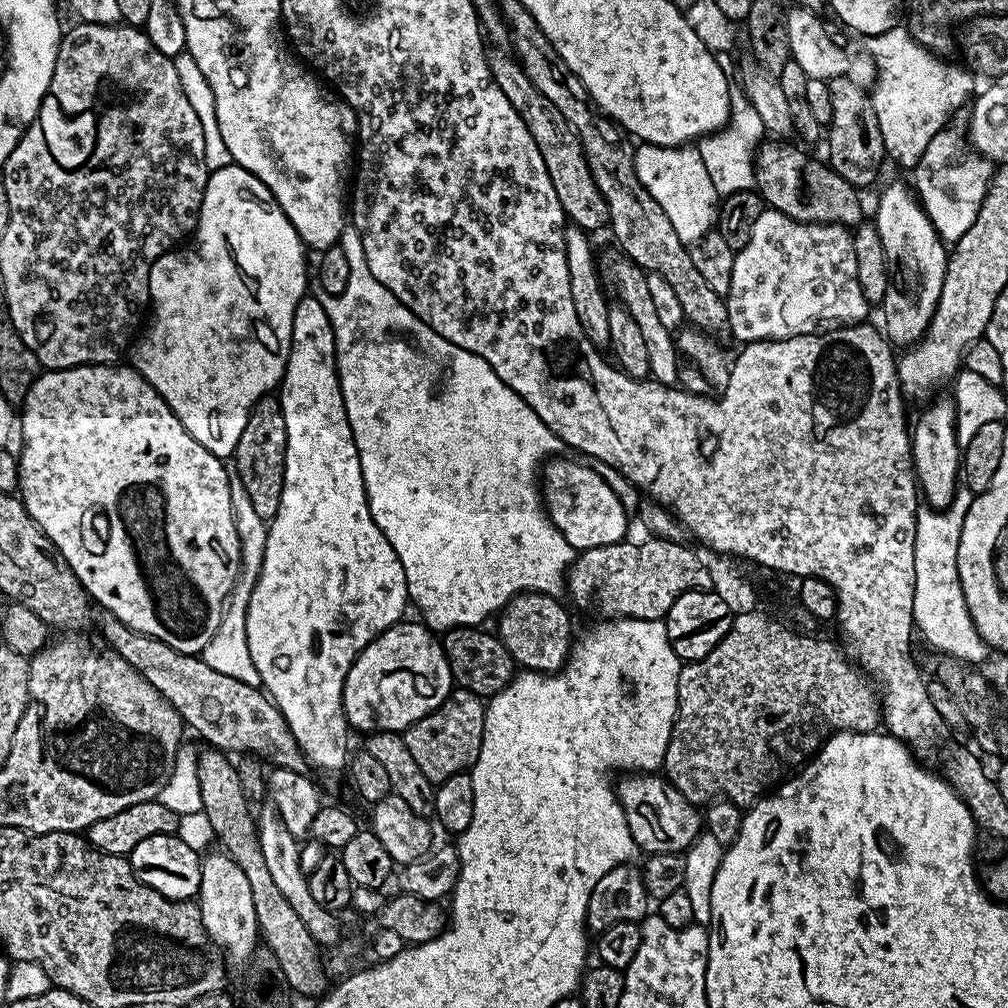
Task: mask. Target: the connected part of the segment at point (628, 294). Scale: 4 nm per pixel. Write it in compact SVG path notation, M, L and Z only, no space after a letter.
M611 250L599 257L598 268L605 281L612 280L616 292L620 295L619 303L638 322L642 335L646 337L646 350L650 350L650 373L659 384L675 385L680 379L680 353L676 351L673 333L658 319L654 301L650 299L648 276L643 268L639 268L629 256L619 250Z

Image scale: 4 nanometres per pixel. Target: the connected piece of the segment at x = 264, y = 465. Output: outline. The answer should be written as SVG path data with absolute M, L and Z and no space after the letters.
M269 394L263 396L250 410L246 430L242 430L242 438L238 438L238 446L234 453L234 461L236 460L234 475L242 478L242 486L246 486L246 495L250 497L250 503L253 504L258 518L266 522L274 518L278 502L282 498L287 437L286 418L280 405L280 397Z

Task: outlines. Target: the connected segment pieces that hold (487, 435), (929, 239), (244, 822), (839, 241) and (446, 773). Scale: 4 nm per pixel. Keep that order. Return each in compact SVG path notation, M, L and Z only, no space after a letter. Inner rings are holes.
M345 227L340 235L338 246L350 261L350 282L340 296L324 296L324 309L330 318L330 326L334 326L336 339L336 369L342 390L342 402L346 402L346 418L350 418L350 430L354 434L354 446L358 446L358 462L362 466L362 482L368 499L368 509L382 534L394 546L394 554L398 562L402 562L402 570L406 574L408 598L413 605L424 611L423 623L433 633L444 634L454 628L470 628L483 625L487 616L495 617L507 605L521 594L548 594L552 588L561 587L566 573L576 559L577 549L562 538L562 534L552 525L551 519L542 503L542 488L538 481L542 476L542 465L549 458L561 451L560 439L530 410L530 406L521 396L514 394L502 378L478 354L470 354L470 350L462 350L462 346L454 346L442 334L430 330L426 322L419 320L409 308L402 306L374 274L366 266L366 254L362 250L362 238L357 228Z
M892 184L880 192L880 205L874 223L886 254L890 277L882 305L883 327L893 345L912 346L924 339L924 332L942 294L944 271L948 265L946 244L908 184Z
M219 750L208 752L198 762L198 778L204 807L203 819L208 819L213 834L228 851L227 859L237 864L250 882L250 894L254 894L256 921L260 927L259 939L263 947L265 944L272 951L272 956L276 959L273 960L275 967L281 968L293 993L300 995L301 992L304 996L319 998L329 991L330 983L328 984L329 973L326 971L326 964L320 961L320 954L316 950L317 937L312 936L310 930L306 930L306 922L302 922L294 906L290 906L282 890L274 886L274 878L266 866L266 858L262 858L260 833L256 830L254 812L248 809L248 796L242 794L242 782L238 782L235 763Z
M765 210L758 214L758 222L754 222L754 234L750 234L750 242L741 252L736 253L734 262L734 274L730 278L730 290L726 297L728 306L727 331L732 332L741 345L753 344L759 340L789 340L795 336L815 336L825 330L831 330L841 326L851 326L867 321L870 305L862 294L862 286L858 286L858 258L854 258L853 233L843 224L799 224L797 220L791 220L786 214Z
M456 688L442 702L442 706L438 706L428 716L423 716L417 724L411 724L403 733L410 758L418 762L418 770L426 774L434 786L439 786L443 780L449 780L454 774L468 772L475 764L482 746L485 707L485 701L481 697L464 688Z

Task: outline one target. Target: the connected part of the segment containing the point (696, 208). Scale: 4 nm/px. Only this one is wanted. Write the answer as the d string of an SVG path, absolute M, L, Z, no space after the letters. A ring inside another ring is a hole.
M641 143L635 147L633 156L639 181L662 207L680 241L693 244L713 231L719 221L720 197L712 185L697 147L688 144L658 147L656 144Z

